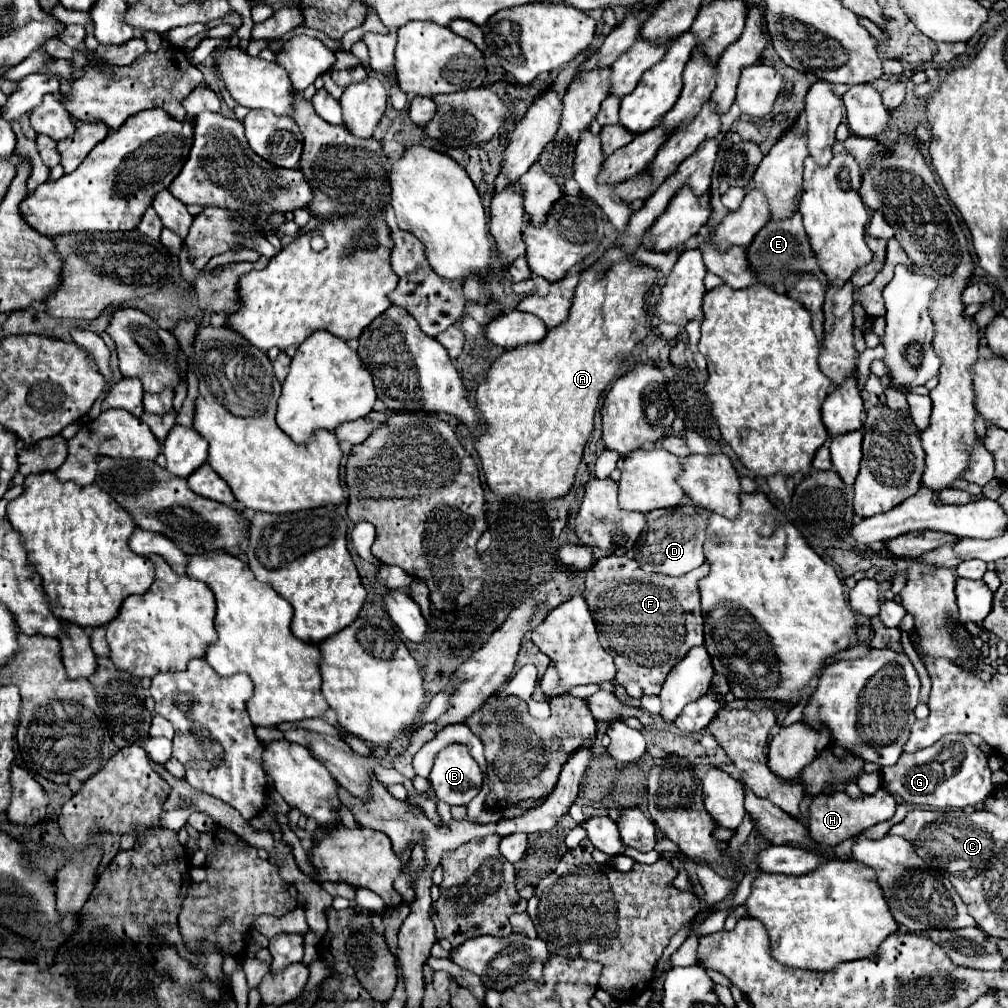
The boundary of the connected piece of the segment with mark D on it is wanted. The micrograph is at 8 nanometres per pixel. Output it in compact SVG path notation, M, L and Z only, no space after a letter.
M678 505L672 509L654 509L646 513L646 519L646 527L634 545L634 559L644 571L662 575L684 575L706 561L702 553L702 545L706 539L706 519L696 507Z

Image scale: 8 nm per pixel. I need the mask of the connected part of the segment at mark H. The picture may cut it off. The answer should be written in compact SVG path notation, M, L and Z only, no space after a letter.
M878 789L872 795L862 795L858 799L852 799L844 791L836 791L832 795L820 793L816 799L812 799L808 829L810 829L810 835L814 841L818 841L820 845L832 847L832 845L842 843L844 839L854 837L856 833L860 833L872 825L878 825L878 823L890 819L894 815L894 811L896 811L896 799L894 799L894 795L890 795L884 789Z

